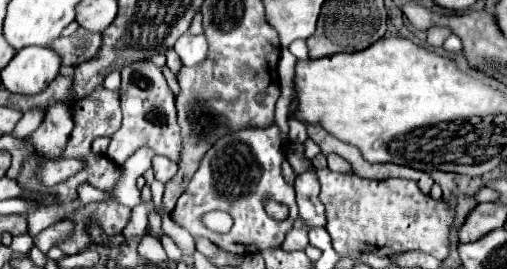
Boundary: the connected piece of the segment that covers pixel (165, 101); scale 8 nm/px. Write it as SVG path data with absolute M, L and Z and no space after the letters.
M140 60L122 68L120 106L124 120L120 130L110 138L106 156L114 160L118 166L122 166L128 160L128 156L132 156L140 146L148 144L156 154L162 154L178 164L182 138L180 138L180 126L176 122L174 96L158 66L154 66L150 60Z

